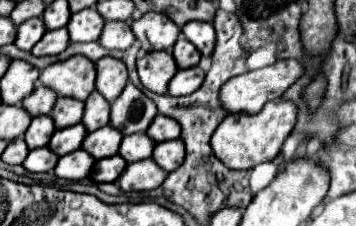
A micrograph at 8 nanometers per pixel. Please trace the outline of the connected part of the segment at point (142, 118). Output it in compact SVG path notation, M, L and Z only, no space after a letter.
M131 82L125 86L121 96L111 102L111 126L119 128L123 134L145 132L153 122L157 108L139 88Z

